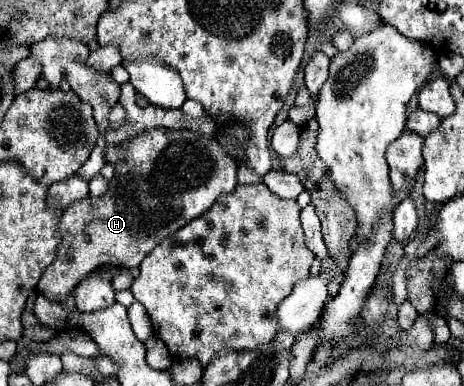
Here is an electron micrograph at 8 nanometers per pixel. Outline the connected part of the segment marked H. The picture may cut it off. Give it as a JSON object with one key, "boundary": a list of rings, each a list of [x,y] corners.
{"boundary":[[[154,128],[136,136],[132,142],[128,142],[126,158],[116,164],[116,174],[122,174],[122,178],[114,176],[104,196],[86,196],[84,200],[72,202],[64,210],[58,226],[62,240],[58,244],[54,262],[44,270],[38,282],[38,290],[44,292],[50,300],[60,302],[82,278],[86,278],[102,264],[114,264],[120,268],[138,266],[144,256],[154,250],[154,246],[158,246],[164,238],[174,234],[192,218],[206,212],[220,194],[232,192],[236,188],[236,168],[236,160],[232,160],[222,150],[218,140],[214,136],[204,136],[202,132]]]}

